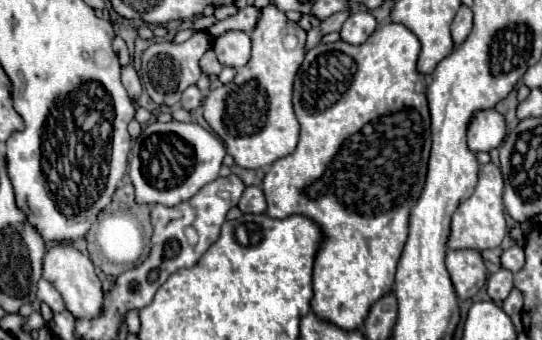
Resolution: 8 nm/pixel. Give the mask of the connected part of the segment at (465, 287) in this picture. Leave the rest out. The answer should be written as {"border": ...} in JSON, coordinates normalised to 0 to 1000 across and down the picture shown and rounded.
{"border":[[[827,735],[823,788],[845,882],[871,876],[897,829],[897,782],[882,735]]]}

